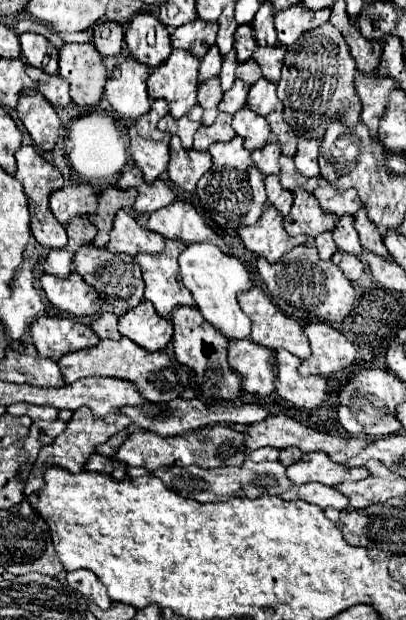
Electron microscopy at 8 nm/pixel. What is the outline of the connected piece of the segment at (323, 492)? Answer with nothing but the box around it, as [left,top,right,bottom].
[282,483,350,509]

